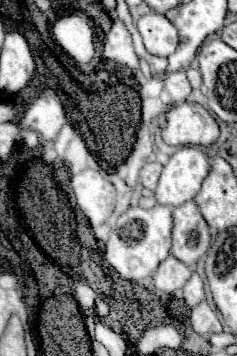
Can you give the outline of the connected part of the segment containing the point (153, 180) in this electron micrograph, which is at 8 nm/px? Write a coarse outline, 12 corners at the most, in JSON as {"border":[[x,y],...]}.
{"border":[[147,163],[141,169],[143,187],[155,191],[161,163]]}

